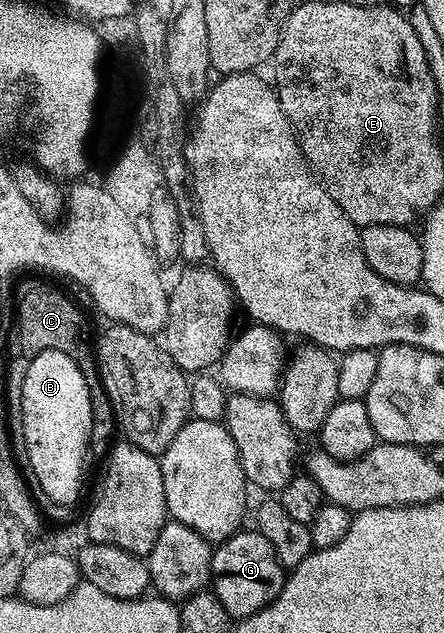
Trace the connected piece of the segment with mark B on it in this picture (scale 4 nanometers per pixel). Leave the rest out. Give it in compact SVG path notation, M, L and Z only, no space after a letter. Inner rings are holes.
M47 350L33 356L26 363L24 387L21 388L21 412L24 414L26 465L31 465L35 486L43 490L48 500L70 508L83 490L83 461L89 458L88 442L91 434L91 397L81 368L60 350Z

